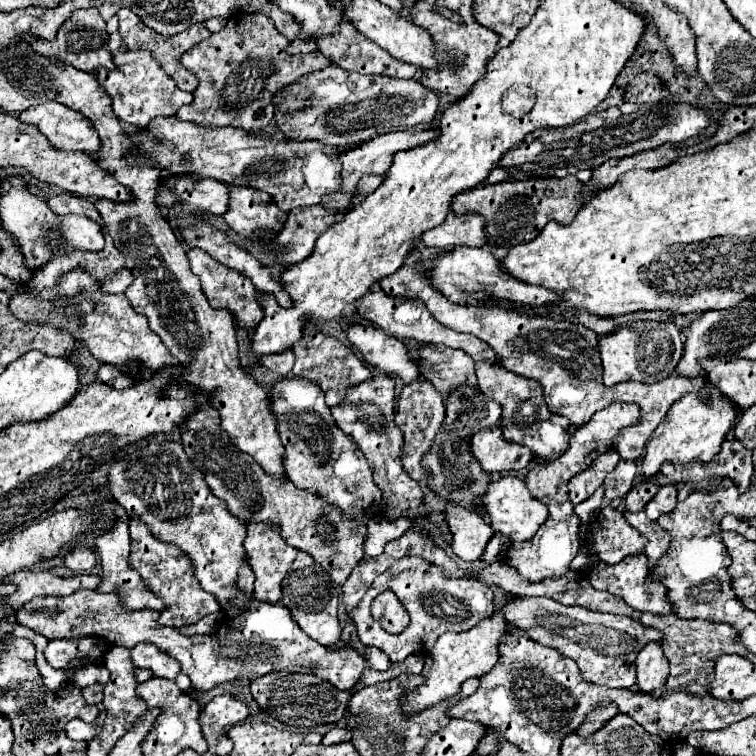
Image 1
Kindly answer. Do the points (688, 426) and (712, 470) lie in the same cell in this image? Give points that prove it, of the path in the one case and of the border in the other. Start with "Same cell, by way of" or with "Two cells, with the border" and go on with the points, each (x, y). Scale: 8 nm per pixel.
Two cells, with the border (661, 472), (661, 469), (664, 467), (665, 463), (684, 465), (689, 463), (711, 462), (715, 460), (725, 440)

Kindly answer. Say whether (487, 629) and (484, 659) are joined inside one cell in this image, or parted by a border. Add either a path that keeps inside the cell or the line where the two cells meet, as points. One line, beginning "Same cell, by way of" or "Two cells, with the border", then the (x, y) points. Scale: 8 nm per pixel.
Same cell, by way of (483, 645)

